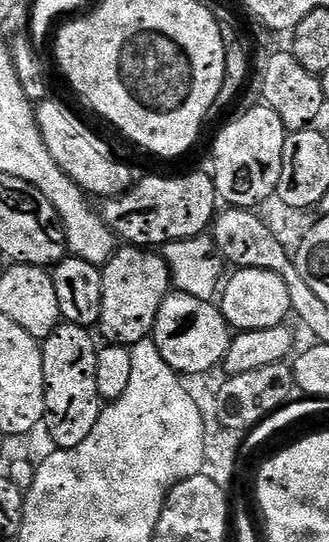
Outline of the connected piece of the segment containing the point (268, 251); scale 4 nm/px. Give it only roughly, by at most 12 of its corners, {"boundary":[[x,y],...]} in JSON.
{"boundary":[[231,207],[212,238],[233,268],[278,274],[296,301],[307,285],[279,238],[253,210]]}

